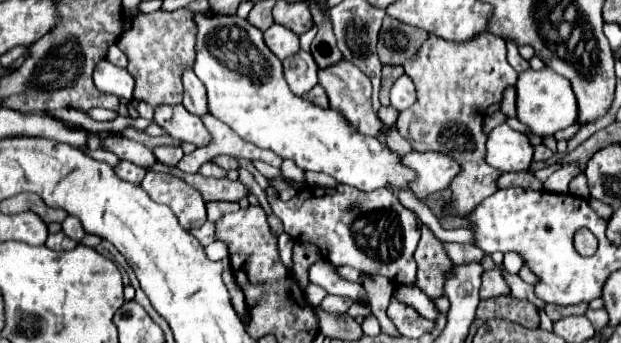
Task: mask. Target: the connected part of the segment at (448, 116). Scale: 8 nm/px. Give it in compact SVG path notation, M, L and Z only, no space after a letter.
M484 32L470 42L448 42L448 40L430 36L424 42L424 46L418 50L418 54L410 62L406 62L404 70L416 84L416 92L418 92L418 100L412 106L414 116L410 122L410 138L414 142L426 144L428 150L444 152L458 160L458 164L462 166L462 172L450 184L452 200L456 202L456 208L460 210L460 214L470 214L474 206L478 206L484 198L488 198L492 192L498 190L496 182L498 182L500 170L488 166L484 160L488 136L482 132L482 120L484 120L486 108L494 102L500 102L504 90L508 86L514 86L518 78L518 72L512 70L512 66L506 60L506 42L504 38L490 32Z

